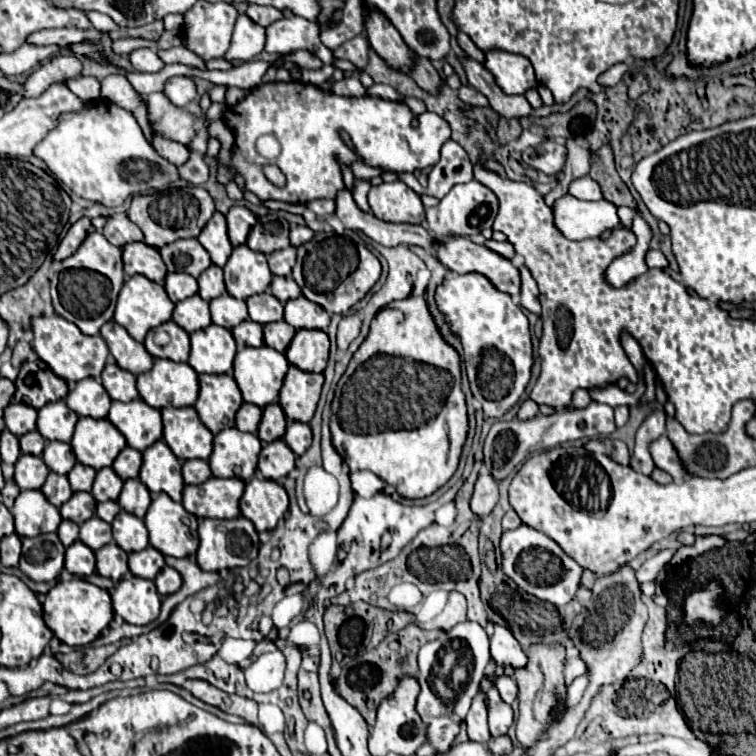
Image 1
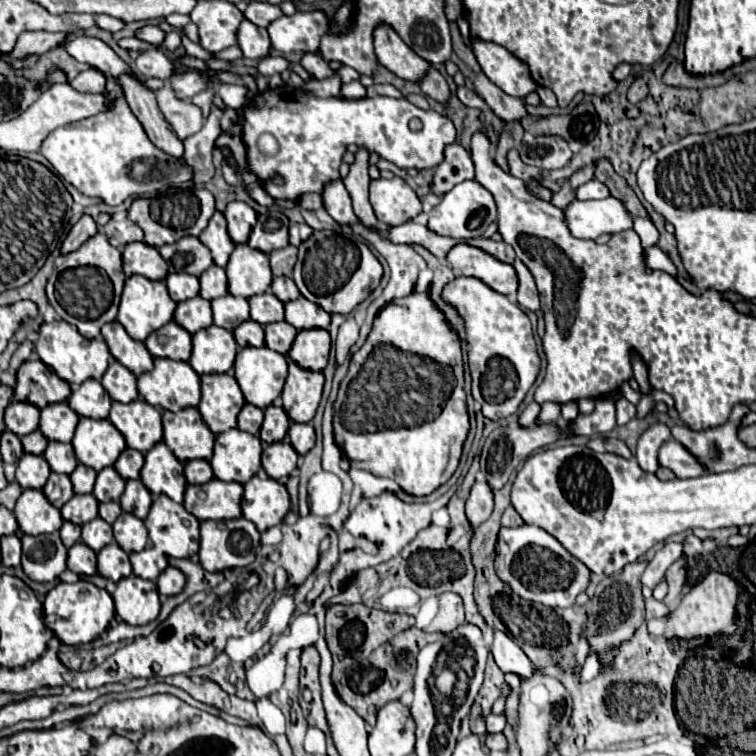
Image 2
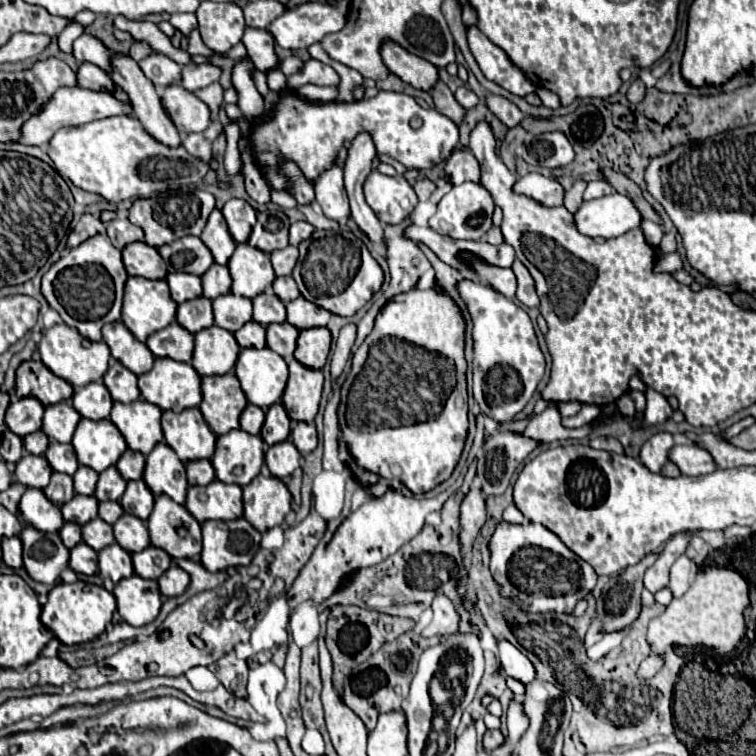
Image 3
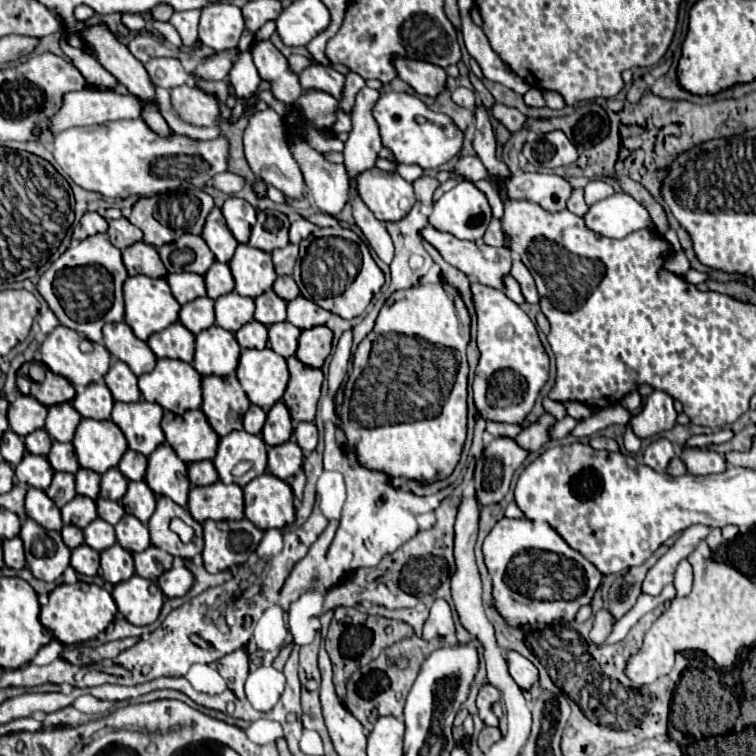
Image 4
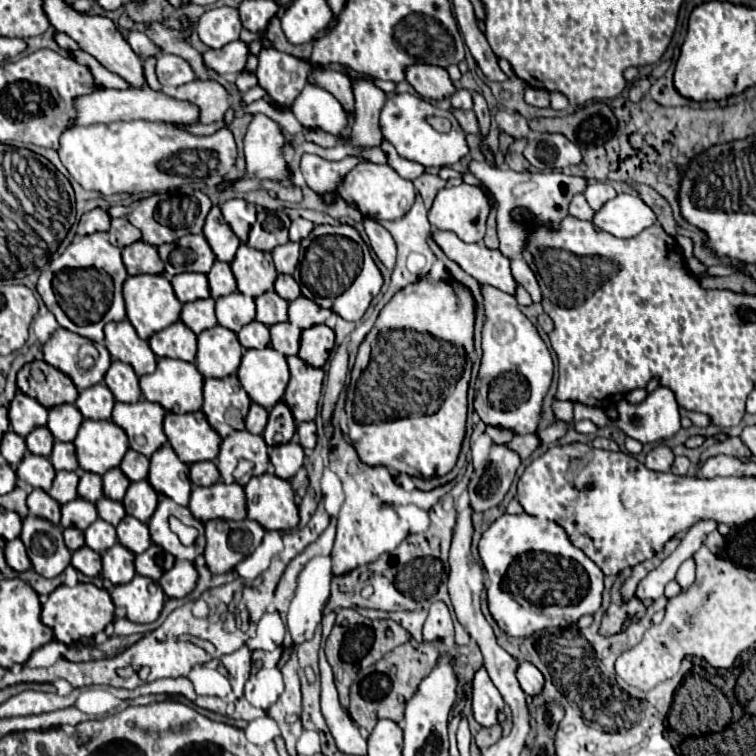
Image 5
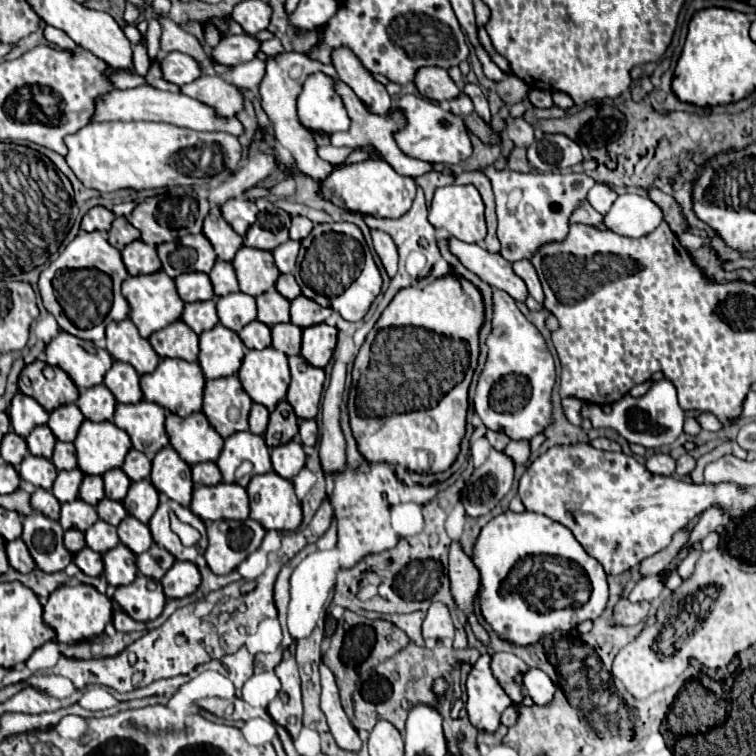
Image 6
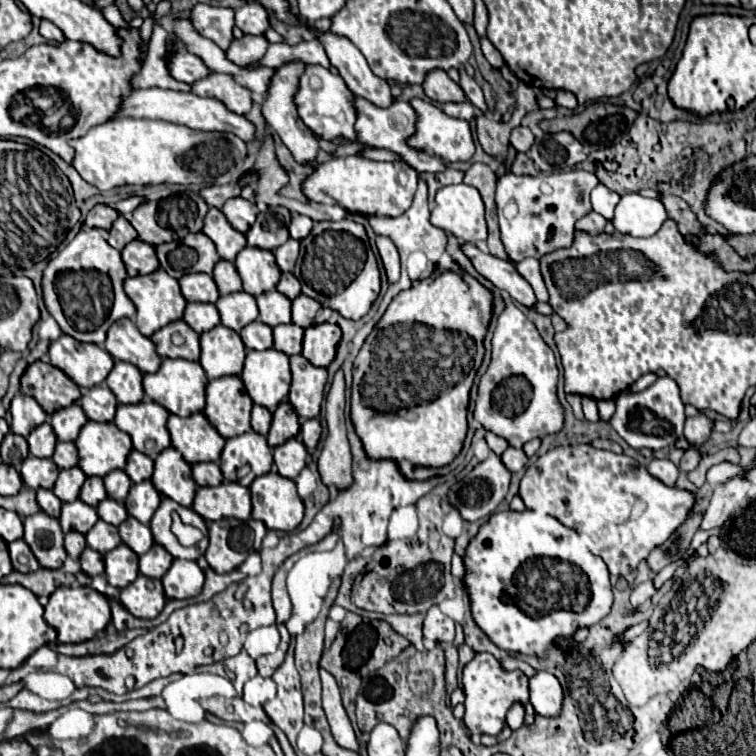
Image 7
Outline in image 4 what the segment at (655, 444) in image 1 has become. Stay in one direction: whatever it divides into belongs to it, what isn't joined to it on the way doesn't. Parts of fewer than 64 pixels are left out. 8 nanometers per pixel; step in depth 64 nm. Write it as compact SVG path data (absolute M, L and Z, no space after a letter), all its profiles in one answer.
M684 446L684 450L678 452L678 458L684 462L688 472L698 474L698 476L718 474L718 472L726 470L724 456L718 454L718 452L712 452L710 448L690 448L690 446Z

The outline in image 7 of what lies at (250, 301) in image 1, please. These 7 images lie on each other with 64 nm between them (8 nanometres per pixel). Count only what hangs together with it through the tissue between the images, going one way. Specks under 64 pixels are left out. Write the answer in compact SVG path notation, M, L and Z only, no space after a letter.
M270 290L266 294L256 296L256 302L258 302L258 310L260 310L260 316L258 316L260 322L264 322L272 328L278 324L292 322L290 320L292 302L284 294L280 294L278 290Z

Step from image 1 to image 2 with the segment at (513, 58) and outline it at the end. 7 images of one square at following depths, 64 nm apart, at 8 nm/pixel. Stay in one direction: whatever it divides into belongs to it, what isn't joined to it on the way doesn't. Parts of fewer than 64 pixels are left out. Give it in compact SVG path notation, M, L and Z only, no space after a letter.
M474 42L474 54L482 72L506 94L526 98L526 94L536 90L538 84L532 80L526 62L518 60L506 48L494 42Z

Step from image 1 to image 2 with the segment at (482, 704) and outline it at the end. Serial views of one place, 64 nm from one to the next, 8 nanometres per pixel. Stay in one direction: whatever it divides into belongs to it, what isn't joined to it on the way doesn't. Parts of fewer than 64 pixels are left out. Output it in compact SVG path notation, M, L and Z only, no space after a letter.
M474 704L470 710L470 732L476 736L488 734L486 724L484 724L484 714L482 714L482 708L478 704Z

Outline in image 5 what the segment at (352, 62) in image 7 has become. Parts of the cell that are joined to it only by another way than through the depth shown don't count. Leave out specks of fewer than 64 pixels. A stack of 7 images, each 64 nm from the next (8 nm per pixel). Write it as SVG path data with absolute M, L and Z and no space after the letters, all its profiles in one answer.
M352 78L352 90L354 90L354 114L352 114L352 130L348 136L348 144L352 146L380 146L382 144L382 132L378 124L378 110L382 108L382 102L386 102L386 94L374 86L368 78Z

